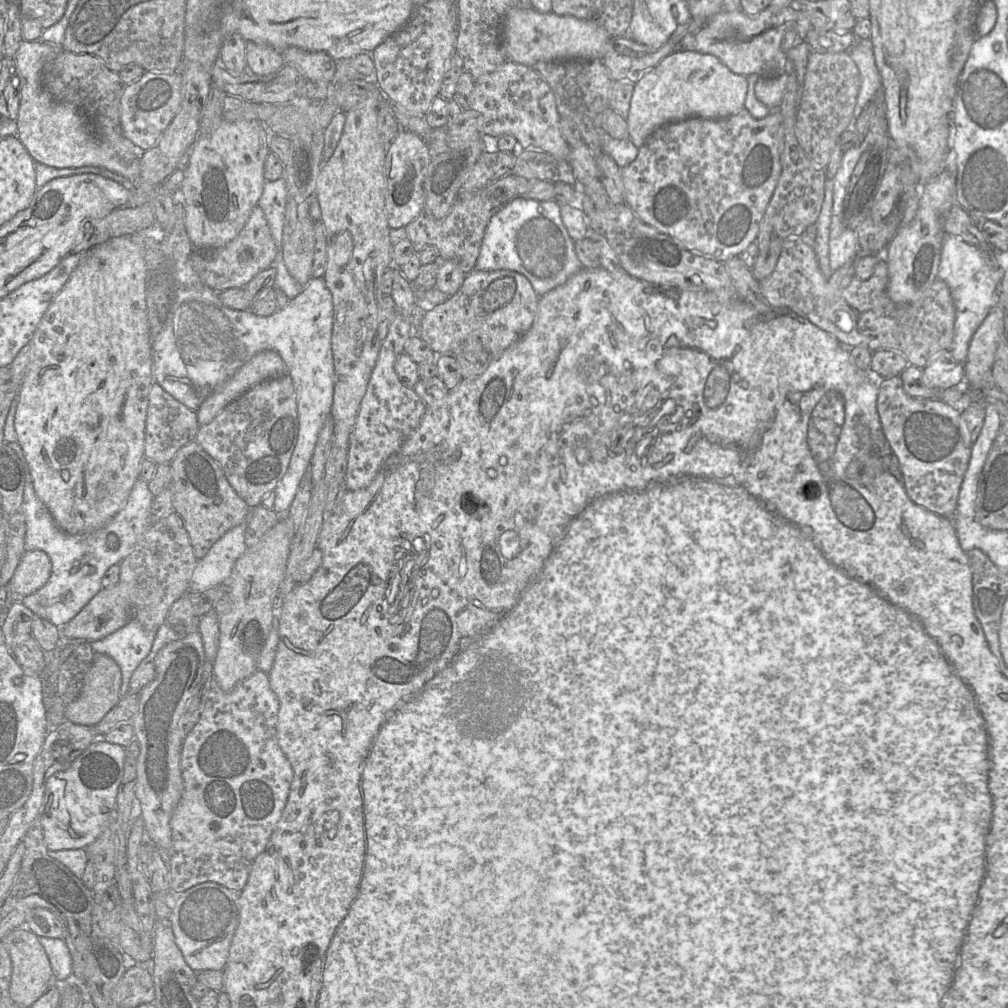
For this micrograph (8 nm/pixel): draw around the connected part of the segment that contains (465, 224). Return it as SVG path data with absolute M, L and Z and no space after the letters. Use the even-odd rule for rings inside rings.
M508 174L473 194L462 194L443 219L434 218L424 205L419 215L405 226L406 238L411 242L415 253L419 253L425 246L434 246L439 252L440 260L453 260L468 274L474 269L486 227L493 215L515 198L548 201L553 200L554 196L553 182Z

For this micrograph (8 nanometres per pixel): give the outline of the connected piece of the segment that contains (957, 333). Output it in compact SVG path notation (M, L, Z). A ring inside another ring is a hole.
M945 235L937 278L948 285L956 311L954 337L949 351L957 361L964 364L972 336L996 302L999 268L996 268L992 258L978 247L959 236Z

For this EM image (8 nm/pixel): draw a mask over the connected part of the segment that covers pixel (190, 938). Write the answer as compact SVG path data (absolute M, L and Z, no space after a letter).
M202 882L178 894L169 918L174 938L186 963L195 972L223 970L239 920L240 892L216 882Z

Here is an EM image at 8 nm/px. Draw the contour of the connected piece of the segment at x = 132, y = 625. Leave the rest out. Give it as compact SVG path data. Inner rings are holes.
M130 620L107 637L90 642L95 653L108 655L119 665L122 674L121 697L130 693L130 678L149 655L155 636L156 632L147 631L138 621Z

